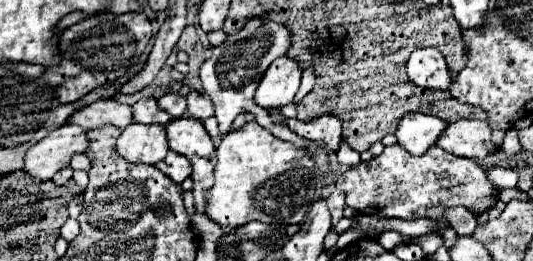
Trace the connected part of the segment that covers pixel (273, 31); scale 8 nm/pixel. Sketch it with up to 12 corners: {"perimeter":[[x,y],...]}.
{"perimeter":[[253,18],[203,62],[203,90],[221,136],[241,112],[307,152],[307,140],[273,124],[253,92],[289,50],[289,28]]}

